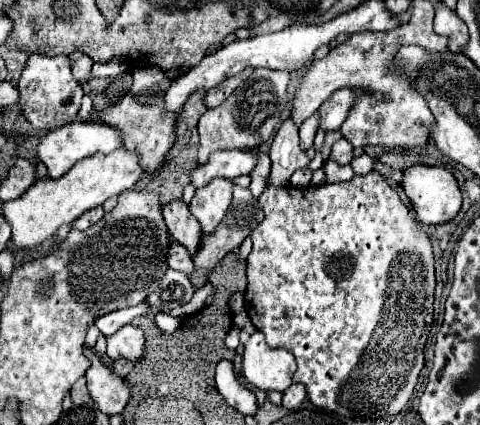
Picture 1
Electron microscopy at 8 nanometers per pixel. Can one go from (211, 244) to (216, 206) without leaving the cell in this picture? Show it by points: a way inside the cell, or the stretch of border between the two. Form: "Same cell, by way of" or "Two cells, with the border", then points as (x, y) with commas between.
Two cells, with the border (203, 236), (218, 230), (218, 225), (222, 222), (232, 202), (233, 184)

